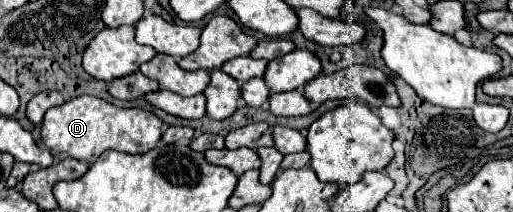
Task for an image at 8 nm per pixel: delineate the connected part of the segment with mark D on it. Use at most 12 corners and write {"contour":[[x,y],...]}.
{"contour":[[79,96],[43,118],[43,144],[95,162],[145,154],[163,122]]}

